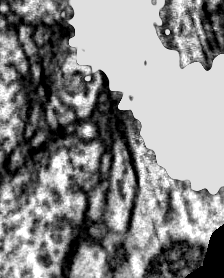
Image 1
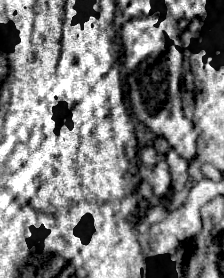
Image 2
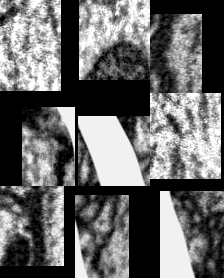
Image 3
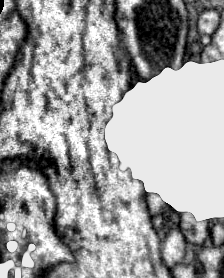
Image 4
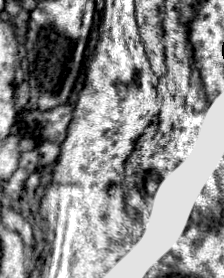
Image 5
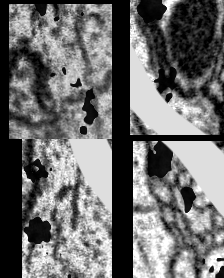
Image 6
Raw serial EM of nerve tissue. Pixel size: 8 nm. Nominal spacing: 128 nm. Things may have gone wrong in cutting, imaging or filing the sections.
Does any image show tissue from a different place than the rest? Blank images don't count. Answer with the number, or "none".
none

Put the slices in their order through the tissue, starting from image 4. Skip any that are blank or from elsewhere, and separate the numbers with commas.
4, 6, 5, 2, 3, 1

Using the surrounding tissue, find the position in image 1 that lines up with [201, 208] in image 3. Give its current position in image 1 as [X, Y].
[22, 22]

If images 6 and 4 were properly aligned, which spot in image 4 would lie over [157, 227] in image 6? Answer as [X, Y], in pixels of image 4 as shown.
[146, 219]

